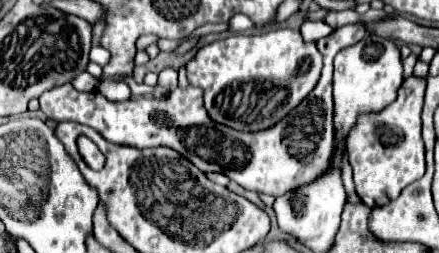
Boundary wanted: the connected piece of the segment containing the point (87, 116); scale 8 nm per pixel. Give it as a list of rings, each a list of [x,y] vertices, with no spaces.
[[[355,22],[355,24],[345,24],[337,30],[333,30],[329,36],[321,38],[317,42],[319,52],[323,54],[323,74],[315,90],[293,110],[289,112],[281,122],[277,122],[269,130],[261,132],[237,132],[231,130],[223,124],[211,122],[203,108],[203,98],[201,90],[187,86],[185,90],[175,88],[165,100],[153,100],[153,98],[139,98],[139,100],[125,100],[125,102],[111,102],[103,98],[97,90],[93,92],[77,92],[71,84],[57,86],[45,94],[41,94],[41,110],[47,118],[61,122],[61,120],[71,120],[79,124],[89,124],[95,128],[105,140],[115,142],[115,144],[125,144],[125,146],[135,146],[135,148],[149,148],[149,146],[169,146],[183,154],[187,160],[191,160],[199,170],[203,172],[223,172],[229,176],[233,182],[243,186],[245,190],[253,192],[263,192],[271,196],[285,194],[289,190],[297,190],[297,186],[305,186],[307,182],[313,182],[325,174],[329,162],[333,160],[333,150],[335,150],[335,126],[333,126],[333,58],[339,50],[357,44],[369,34],[369,24],[367,22]]]

